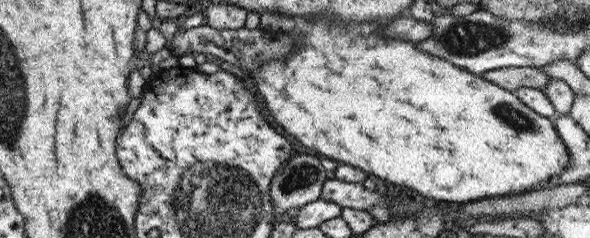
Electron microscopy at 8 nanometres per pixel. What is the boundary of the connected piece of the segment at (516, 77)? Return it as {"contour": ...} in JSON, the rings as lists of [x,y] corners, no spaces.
{"contour":[[[505,67],[486,71],[482,79],[495,83],[498,87],[508,91],[515,91],[521,87],[545,90],[550,78],[541,68],[536,67]]]}

